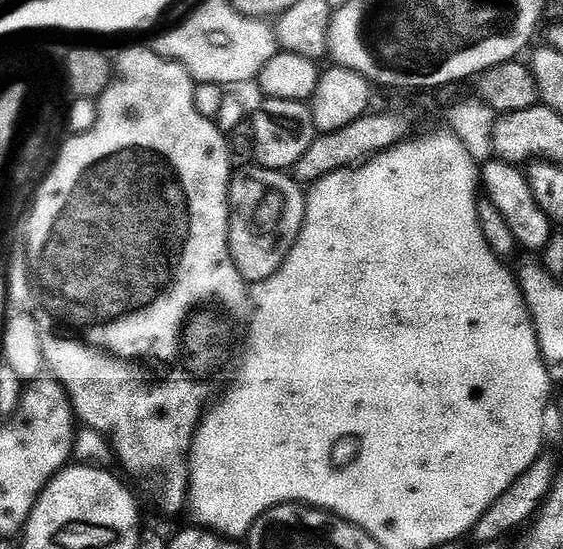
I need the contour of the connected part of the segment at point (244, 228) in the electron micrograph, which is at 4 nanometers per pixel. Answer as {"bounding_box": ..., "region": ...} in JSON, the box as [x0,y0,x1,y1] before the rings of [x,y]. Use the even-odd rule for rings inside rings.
{"bounding_box":[229,169,306,285],"region":[[[256,169],[229,185],[229,252],[246,284],[260,285],[289,259],[305,226],[306,192],[292,174],[281,169]]]}

